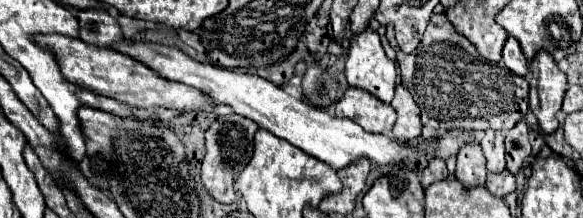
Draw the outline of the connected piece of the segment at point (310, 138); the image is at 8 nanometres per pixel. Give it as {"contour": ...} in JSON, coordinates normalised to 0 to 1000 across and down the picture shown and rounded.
{"contour":[[[209,179],[209,188],[199,188],[196,206],[189,206],[189,225],[202,234],[202,243],[216,243],[220,261],[230,261],[233,280],[247,289],[254,317],[264,317],[274,353],[281,353],[288,372],[305,372],[305,381],[326,390],[333,408],[343,408],[367,472],[384,472],[384,482],[398,491],[401,518],[439,555],[449,592],[460,592],[473,628],[491,638],[504,674],[515,674],[518,693],[563,748],[573,775],[590,775],[593,757],[600,757],[604,739],[611,739],[617,720],[628,720],[628,729],[642,739],[645,757],[676,757],[693,729],[714,729],[724,702],[731,720],[768,729],[772,711],[786,711],[789,674],[810,638],[803,601],[792,601],[789,628],[762,628],[762,638],[731,656],[724,683],[703,683],[703,674],[696,674],[662,619],[628,610],[617,573],[611,573],[600,546],[580,546],[552,500],[539,500],[539,491],[525,482],[521,463],[497,445],[484,399],[477,399],[449,353],[391,326],[391,317],[370,307],[364,289],[333,280],[329,261],[322,261],[319,243],[312,243],[302,216]]]}

